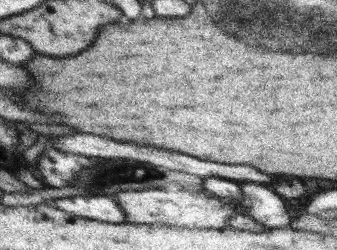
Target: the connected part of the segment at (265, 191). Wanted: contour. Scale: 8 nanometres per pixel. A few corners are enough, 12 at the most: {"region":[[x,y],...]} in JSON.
{"region":[[241,182],[241,202],[269,230],[289,227],[284,199],[269,185]]}

